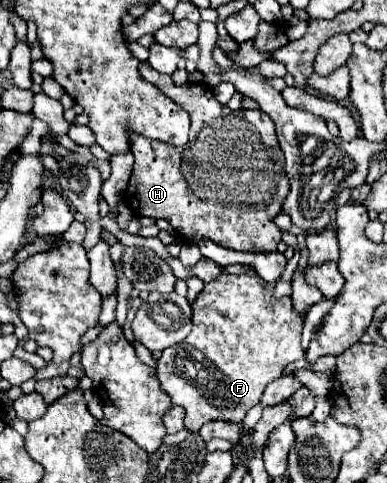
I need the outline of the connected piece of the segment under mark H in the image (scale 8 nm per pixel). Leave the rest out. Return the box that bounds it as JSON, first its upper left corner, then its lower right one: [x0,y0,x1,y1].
[124,62,288,252]

